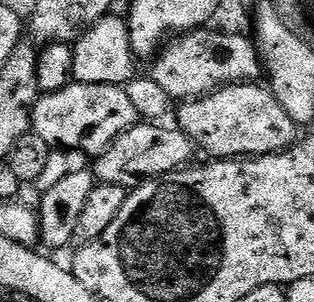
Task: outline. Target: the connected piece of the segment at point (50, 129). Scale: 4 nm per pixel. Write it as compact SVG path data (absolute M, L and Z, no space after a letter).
M73 81L62 89L41 94L32 110L32 131L38 137L44 138L52 149L67 149L69 152L79 153L81 156L89 155L89 157L100 155L119 135L135 127L137 122L138 116L127 90L123 86L115 87L101 83L86 85Z

